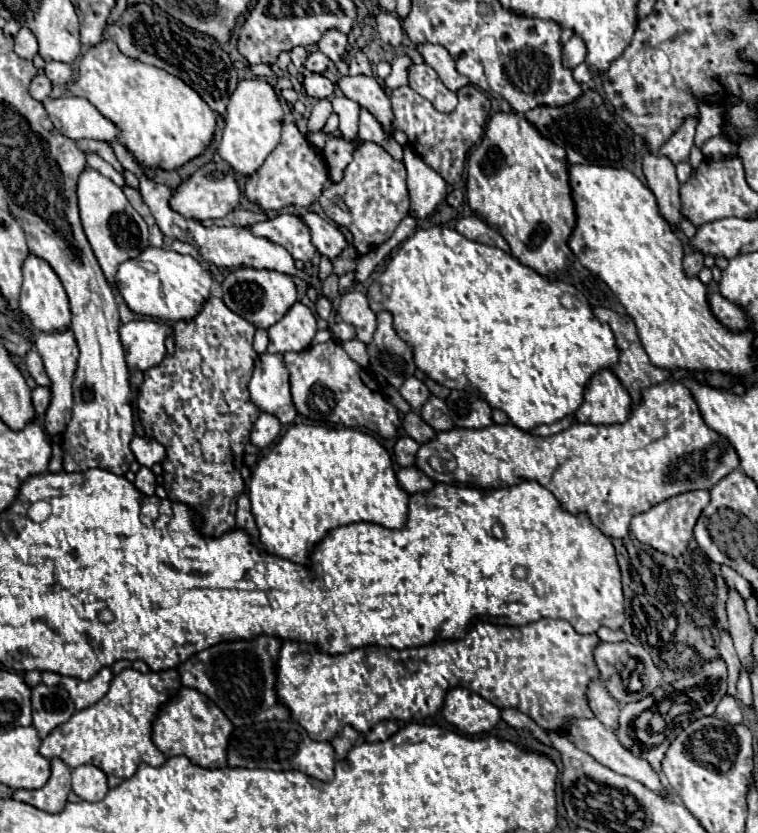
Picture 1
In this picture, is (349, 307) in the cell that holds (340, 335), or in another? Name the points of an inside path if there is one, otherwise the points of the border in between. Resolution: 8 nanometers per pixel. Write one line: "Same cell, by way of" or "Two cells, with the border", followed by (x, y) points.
Two cells, with the border (339, 320), (343, 320), (345, 323), (348, 323), (349, 325), (352, 325), (355, 328), (356, 338)

